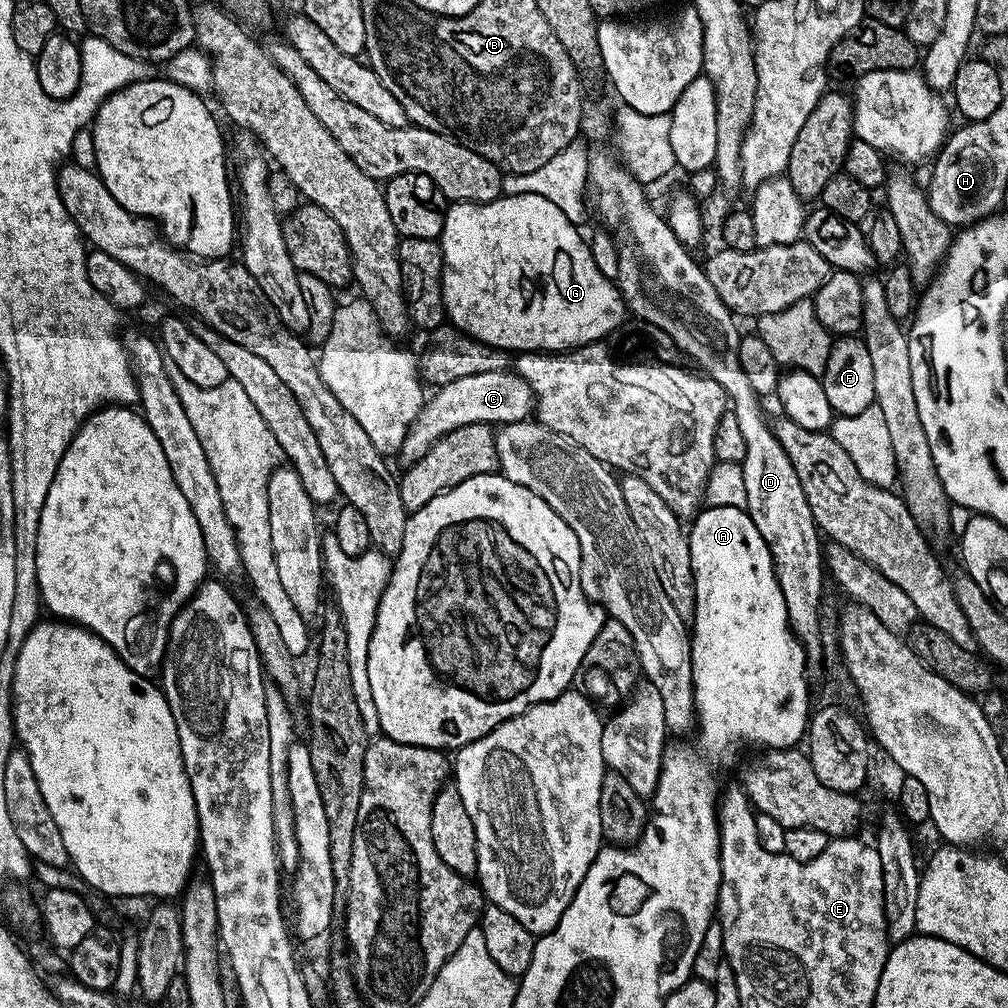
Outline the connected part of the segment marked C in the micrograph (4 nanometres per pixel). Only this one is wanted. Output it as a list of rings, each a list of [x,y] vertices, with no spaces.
[[[515,371],[491,372],[490,374],[474,374],[470,378],[458,378],[449,384],[441,384],[436,392],[427,397],[424,407],[418,413],[416,420],[409,426],[405,441],[399,450],[399,459],[404,459],[405,465],[410,465],[434,442],[438,442],[446,434],[471,424],[490,424],[503,426],[529,419],[534,412],[534,397],[530,387]]]

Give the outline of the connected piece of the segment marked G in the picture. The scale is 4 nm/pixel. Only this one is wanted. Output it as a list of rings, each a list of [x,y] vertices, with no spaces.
[[[502,194],[496,200],[485,204],[453,203],[444,213],[444,229],[440,235],[440,249],[444,255],[444,273],[442,274],[442,294],[444,295],[444,310],[447,319],[461,332],[467,332],[476,340],[486,342],[495,348],[511,350],[516,354],[525,352],[547,352],[555,354],[565,350],[575,350],[585,344],[595,344],[611,337],[612,331],[620,327],[626,320],[626,305],[620,289],[613,281],[604,277],[602,270],[592,257],[592,250],[587,239],[580,237],[580,232],[575,228],[573,217],[568,213],[558,210],[550,198],[542,198],[542,194],[518,194],[510,196]]]

